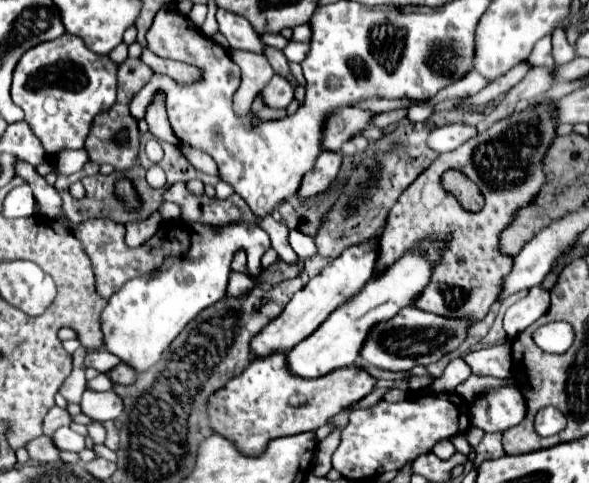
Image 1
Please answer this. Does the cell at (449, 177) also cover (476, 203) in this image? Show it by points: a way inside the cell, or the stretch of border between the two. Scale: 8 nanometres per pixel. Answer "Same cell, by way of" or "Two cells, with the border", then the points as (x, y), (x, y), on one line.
Same cell, by way of (472, 201)

